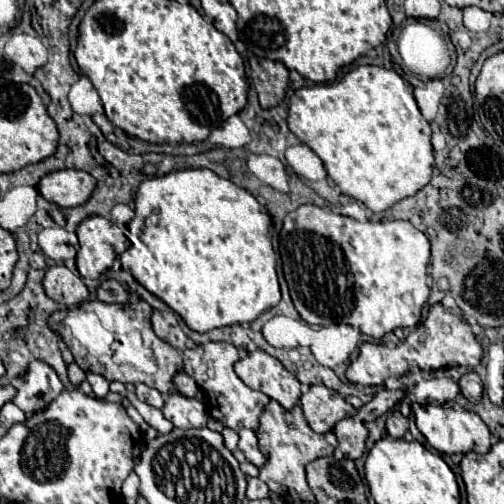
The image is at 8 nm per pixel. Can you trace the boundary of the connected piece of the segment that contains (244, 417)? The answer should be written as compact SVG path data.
M209 341L205 345L195 345L193 349L183 351L183 363L185 363L185 373L191 375L201 393L205 395L205 407L209 411L209 417L217 419L223 427L229 429L257 429L259 427L259 415L269 403L269 397L261 391L255 391L247 387L233 371L233 363L239 359L239 351L231 343L221 343L221 341Z

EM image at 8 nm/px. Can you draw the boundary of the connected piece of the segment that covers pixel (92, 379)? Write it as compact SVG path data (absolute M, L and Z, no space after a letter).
M87 373L87 381L91 383L91 387L93 387L93 393L97 395L97 397L105 397L107 393L109 393L109 383L101 377L101 375L95 375L95 373Z

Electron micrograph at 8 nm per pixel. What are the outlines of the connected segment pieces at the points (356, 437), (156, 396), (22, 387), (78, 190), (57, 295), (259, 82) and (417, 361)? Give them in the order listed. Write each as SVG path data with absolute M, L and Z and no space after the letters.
M343 419L333 427L333 433L339 441L333 453L337 459L359 459L363 455L367 439L367 429L363 423L353 419Z
M139 383L139 385L135 387L135 395L139 397L139 401L143 401L143 403L147 403L147 405L151 405L151 407L157 407L157 409L163 407L163 395L161 395L157 389L147 387L145 383Z
M33 361L27 371L21 375L21 383L17 383L17 393L11 399L25 415L33 415L43 411L57 395L63 391L63 383L47 363Z
M61 169L45 175L37 189L39 193L59 205L59 207L77 207L85 203L95 187L95 179L79 169Z
M65 265L49 267L43 279L43 287L49 299L63 305L77 305L89 297L83 277L77 273L71 273Z
M249 59L251 81L259 93L259 103L263 109L275 107L285 99L285 89L289 85L289 69L281 61L269 59Z
M441 303L433 305L429 309L427 319L417 325L415 331L409 333L409 337L394 349L385 345L375 345L375 343L363 343L359 357L349 365L345 377L351 383L361 383L361 385L383 385L387 377L403 375L409 368L417 366L425 371L435 371L441 367L475 367L479 365L483 357L483 349L479 341L473 337L473 331L469 323L463 319L463 315L455 309L447 309Z

